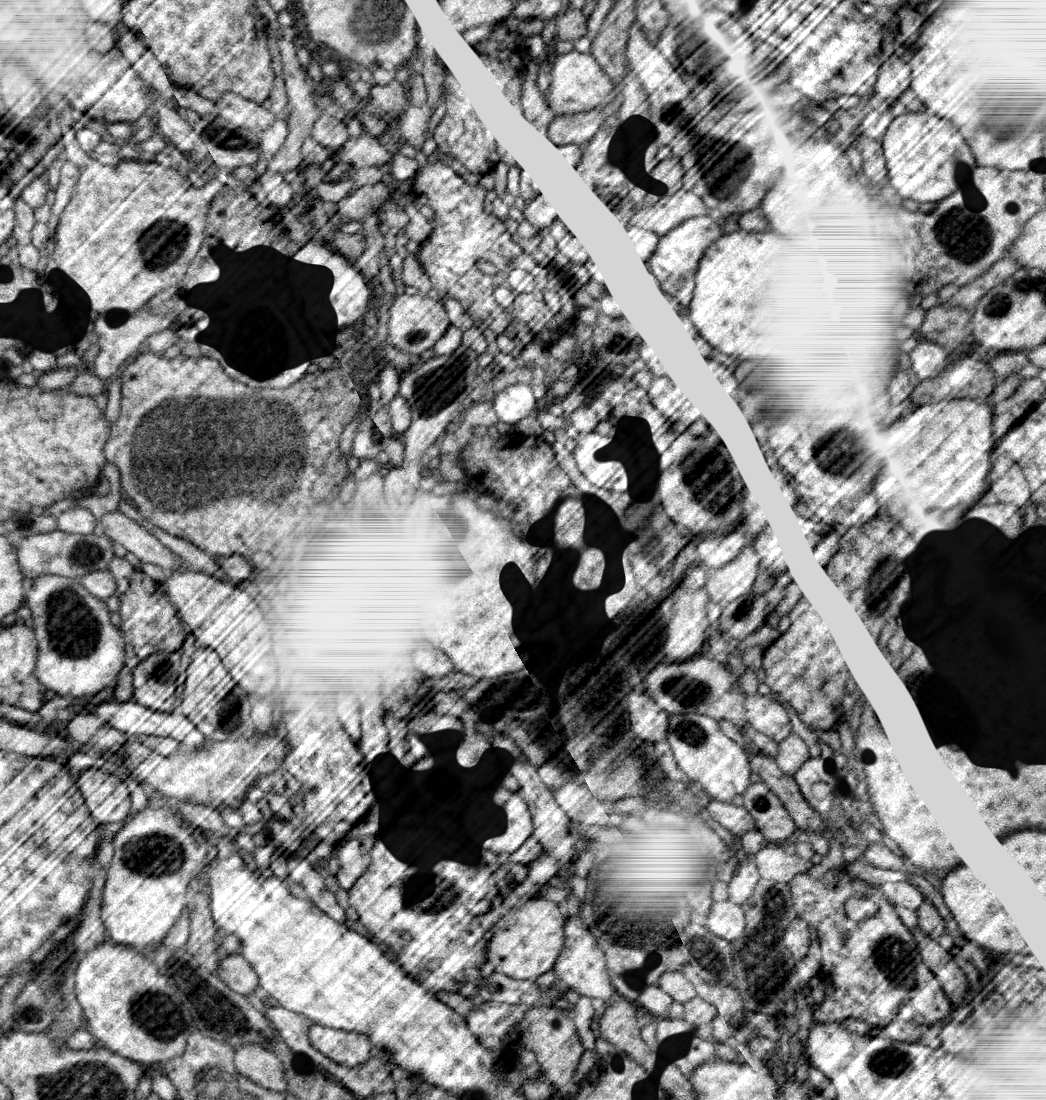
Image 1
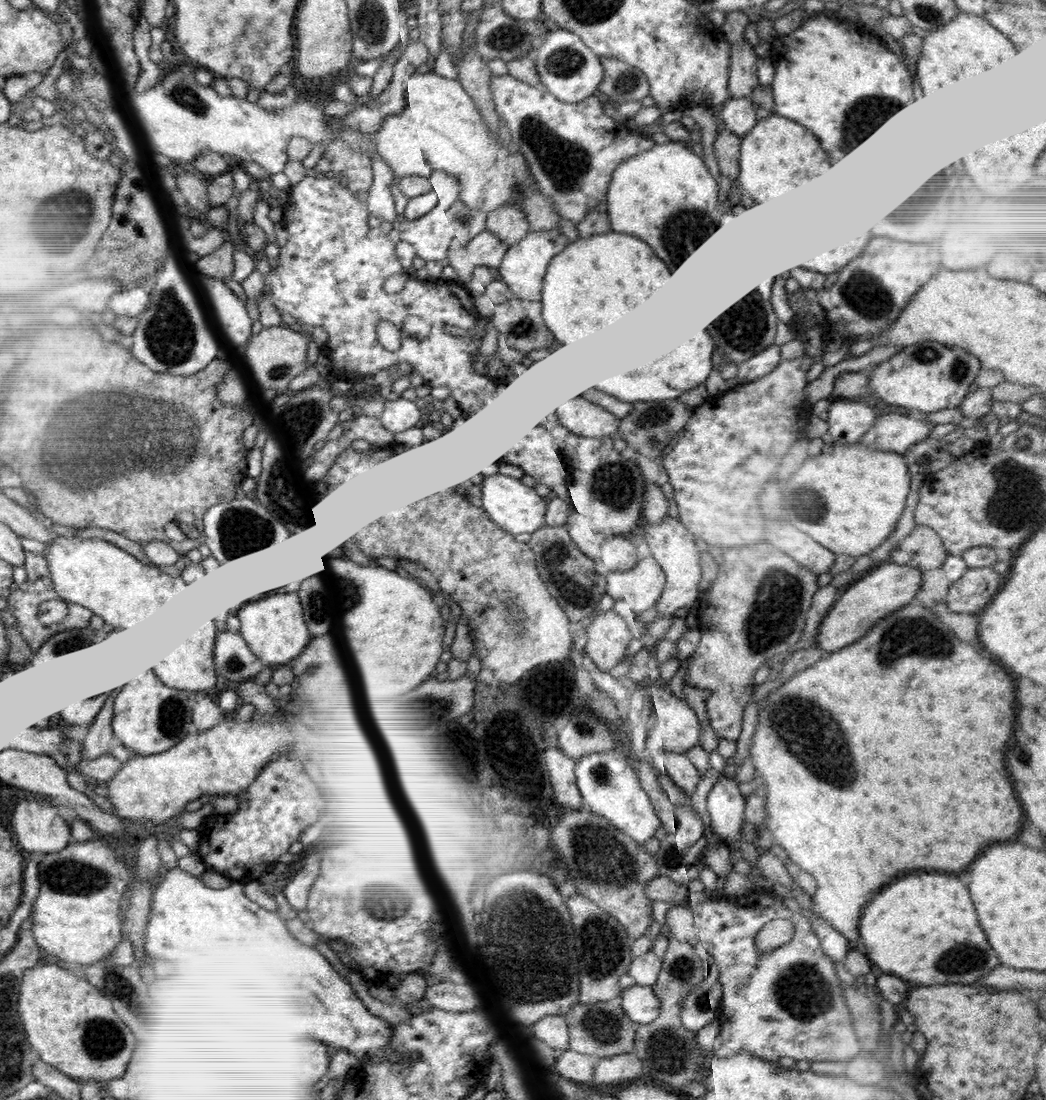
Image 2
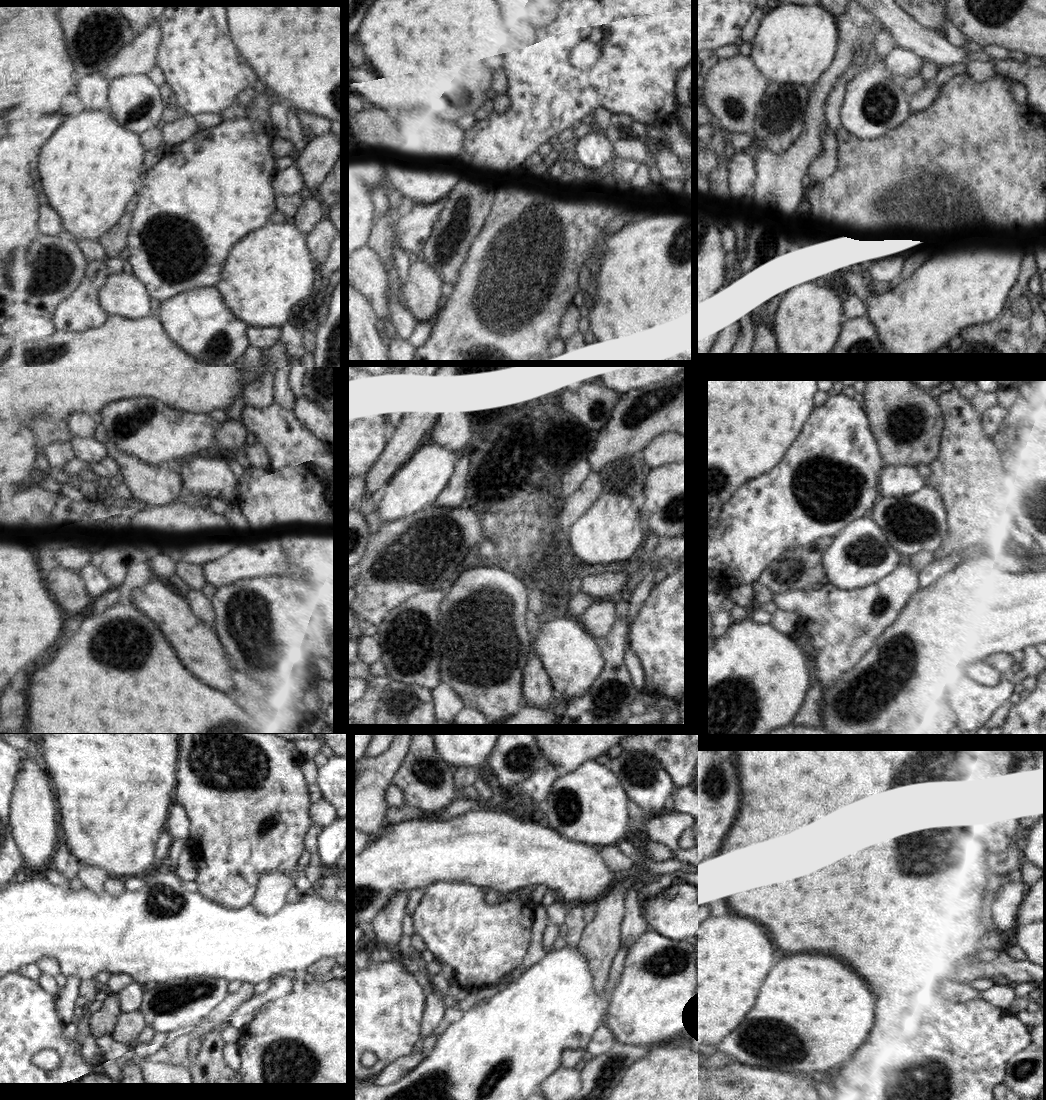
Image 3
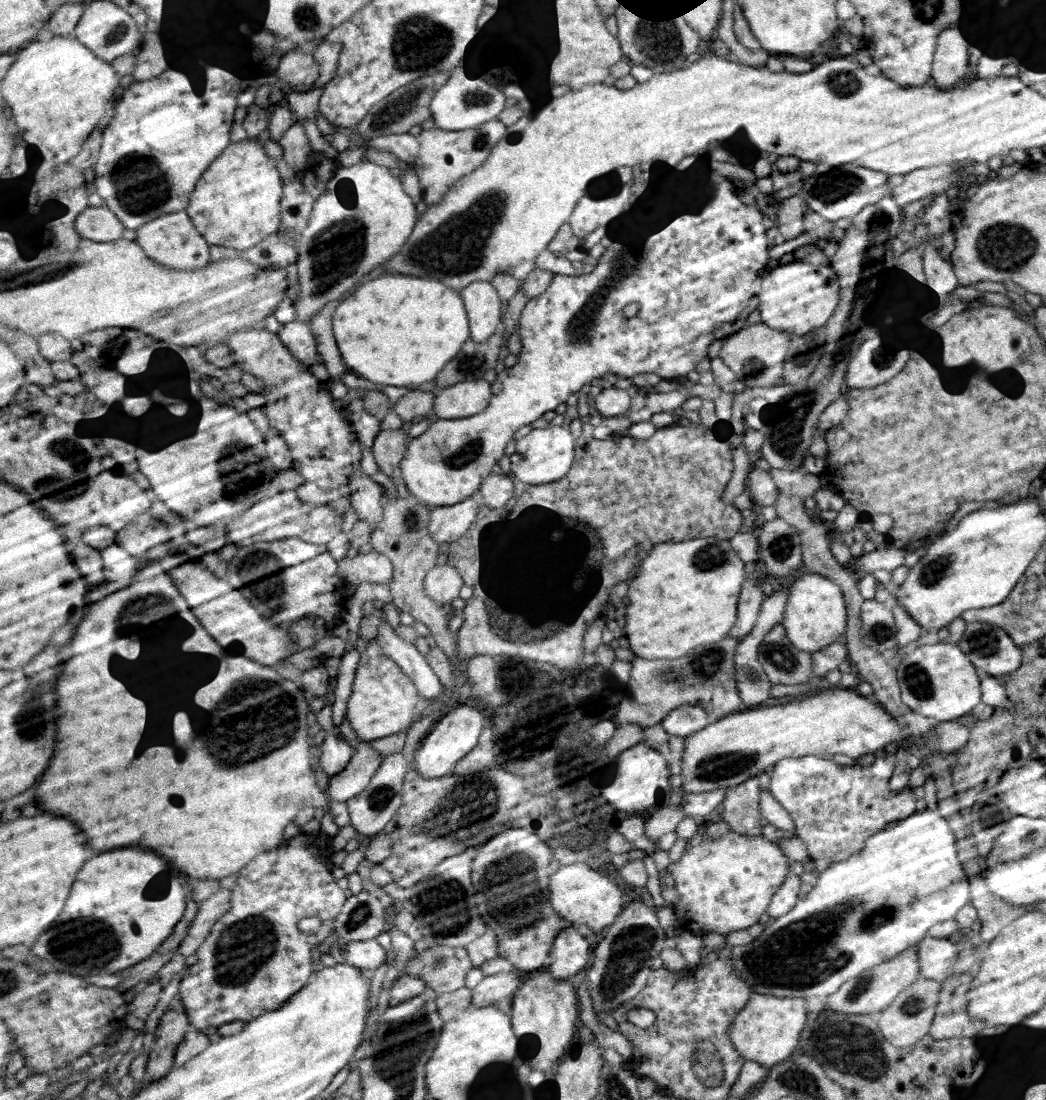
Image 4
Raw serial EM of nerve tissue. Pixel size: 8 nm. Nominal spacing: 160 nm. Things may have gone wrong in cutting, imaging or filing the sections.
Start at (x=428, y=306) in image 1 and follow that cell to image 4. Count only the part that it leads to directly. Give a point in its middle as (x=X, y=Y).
(x=756, y=354)

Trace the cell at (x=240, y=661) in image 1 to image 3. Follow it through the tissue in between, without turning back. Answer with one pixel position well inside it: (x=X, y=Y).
(x=968, y=281)

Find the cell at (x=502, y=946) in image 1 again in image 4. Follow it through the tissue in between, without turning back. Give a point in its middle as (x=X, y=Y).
(x=588, y=900)

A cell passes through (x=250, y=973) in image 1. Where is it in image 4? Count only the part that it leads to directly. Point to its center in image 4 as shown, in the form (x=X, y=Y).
(x=935, y=957)

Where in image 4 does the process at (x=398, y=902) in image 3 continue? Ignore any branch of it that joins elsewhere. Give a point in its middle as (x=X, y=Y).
(x=740, y=808)

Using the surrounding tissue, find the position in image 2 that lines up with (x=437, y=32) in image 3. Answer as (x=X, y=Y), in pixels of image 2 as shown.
(x=606, y=300)

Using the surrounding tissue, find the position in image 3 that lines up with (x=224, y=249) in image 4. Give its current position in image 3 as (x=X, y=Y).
(x=254, y=323)

